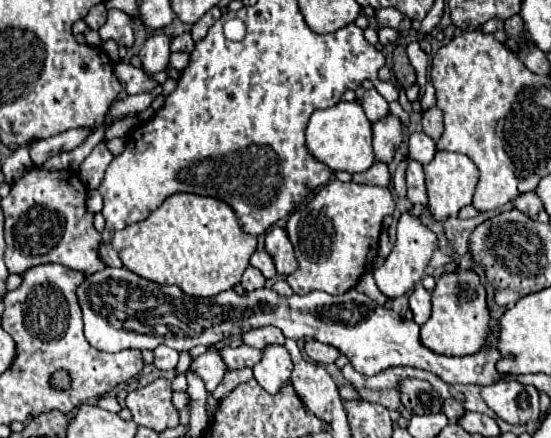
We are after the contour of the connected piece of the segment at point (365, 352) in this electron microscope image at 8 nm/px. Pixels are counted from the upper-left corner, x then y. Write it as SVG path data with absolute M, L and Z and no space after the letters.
M105 268L103 272L87 276L87 280L77 288L77 296L79 296L81 310L83 310L85 338L89 340L91 346L95 346L97 350L103 350L103 352L121 352L127 348L155 350L161 344L183 352L183 350L191 350L197 344L215 346L231 336L245 334L253 328L261 328L261 326L269 324L269 326L277 326L285 338L303 340L303 342L317 340L317 342L323 342L329 346L335 346L339 352L343 352L349 358L353 368L365 376L379 374L381 370L391 368L391 366L421 368L421 370L437 374L447 384L459 382L459 384L487 386L487 384L499 382L507 376L507 374L497 370L497 362L503 358L503 354L497 352L495 348L485 348L477 354L461 356L461 358L435 354L433 350L423 346L423 342L419 338L419 326L413 320L405 320L397 312L385 310L375 300L357 292L355 288L347 290L341 296L331 296L325 292L309 292L307 296L293 294L291 298L285 298L285 296L279 296L275 290L261 288L261 290L245 292L245 294L237 294L233 290L227 290L227 292L221 292L217 296L195 298L195 296L187 296L177 286L161 286L157 282L151 282L151 280L145 280L137 274L133 274L127 268Z

